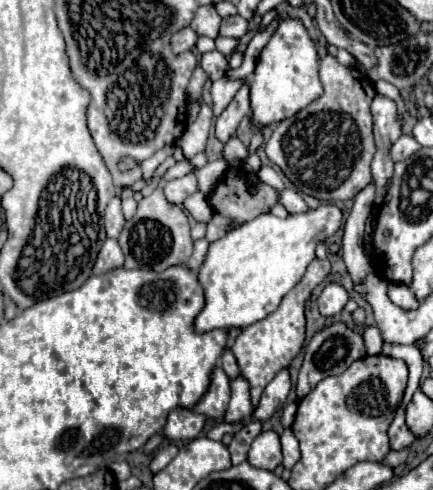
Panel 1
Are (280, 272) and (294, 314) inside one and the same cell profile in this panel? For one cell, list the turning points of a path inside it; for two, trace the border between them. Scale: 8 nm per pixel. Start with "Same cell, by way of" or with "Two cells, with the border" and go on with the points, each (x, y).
Two cells, with the border (243, 329), (263, 320), (274, 312), (280, 305), (282, 298), (304, 277), (308, 266), (315, 258)

